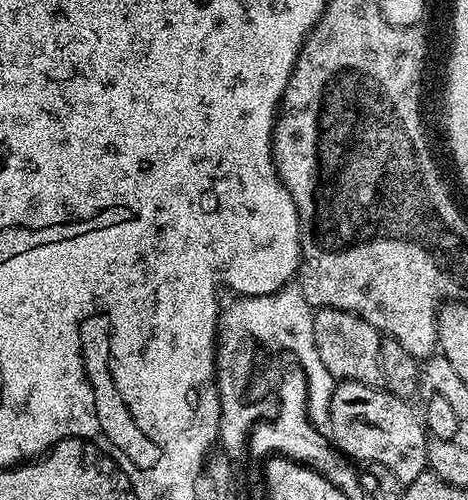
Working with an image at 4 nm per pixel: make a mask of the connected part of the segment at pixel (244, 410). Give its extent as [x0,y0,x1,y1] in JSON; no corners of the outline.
[216,283,335,463]

